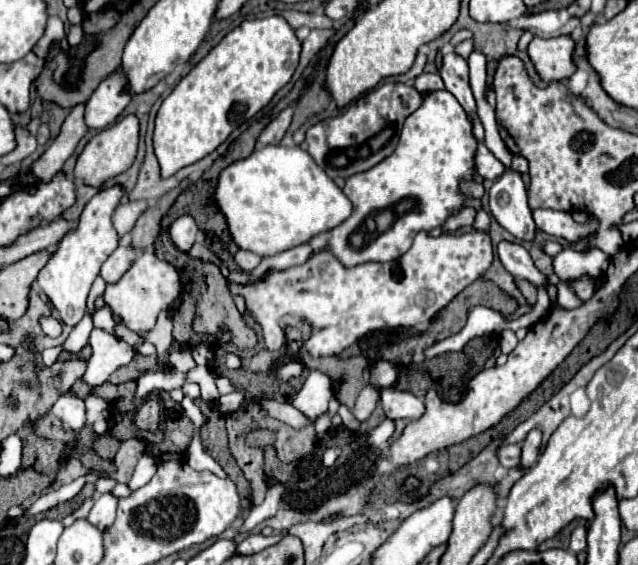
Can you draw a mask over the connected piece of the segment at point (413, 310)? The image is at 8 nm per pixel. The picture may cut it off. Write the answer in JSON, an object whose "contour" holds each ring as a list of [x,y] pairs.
{"contour":[[[479,209],[471,233],[455,235],[455,233],[441,233],[441,237],[431,237],[429,233],[421,231],[415,235],[411,249],[395,261],[387,263],[361,263],[355,267],[345,267],[331,251],[319,251],[311,259],[307,259],[299,267],[291,267],[287,271],[269,271],[265,281],[257,281],[255,285],[241,287],[237,283],[229,285],[231,293],[239,293],[247,301],[247,309],[257,319],[263,329],[265,345],[269,351],[279,351],[285,347],[285,327],[283,317],[293,315],[301,321],[311,325],[311,337],[305,341],[305,349],[313,357],[327,357],[339,355],[343,349],[353,345],[363,335],[377,331],[377,329],[393,329],[393,327],[415,327],[425,325],[433,319],[433,315],[443,309],[459,291],[479,279],[491,265],[493,251],[489,239],[489,215]]]}

